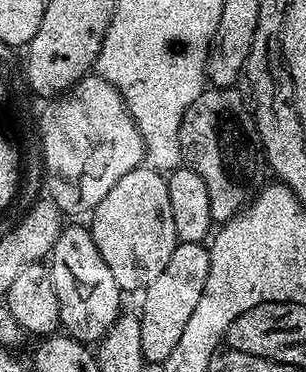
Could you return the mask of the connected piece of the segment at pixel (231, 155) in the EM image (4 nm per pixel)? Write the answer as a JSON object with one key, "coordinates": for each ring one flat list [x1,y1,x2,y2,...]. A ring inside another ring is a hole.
{"coordinates":[[210,86,202,91,199,97,195,97,187,113,183,113,183,121,179,125,179,149,184,166,195,169,195,173,199,173,199,177,203,177,203,182,207,184,207,197,211,200,211,217,217,225,229,222,240,211,245,210,262,182,263,152,261,140,257,138,257,123,253,120,246,96,241,96,237,91,239,90,236,86]]}

